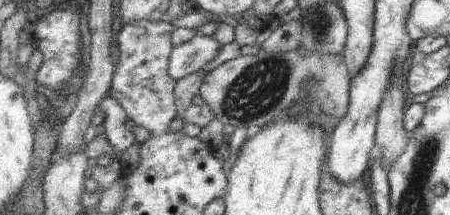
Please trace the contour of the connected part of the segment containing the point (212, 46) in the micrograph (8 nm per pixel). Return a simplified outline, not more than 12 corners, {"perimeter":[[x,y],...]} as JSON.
{"perimeter":[[194,36],[174,47],[170,73],[181,81],[211,64],[221,44]]}

